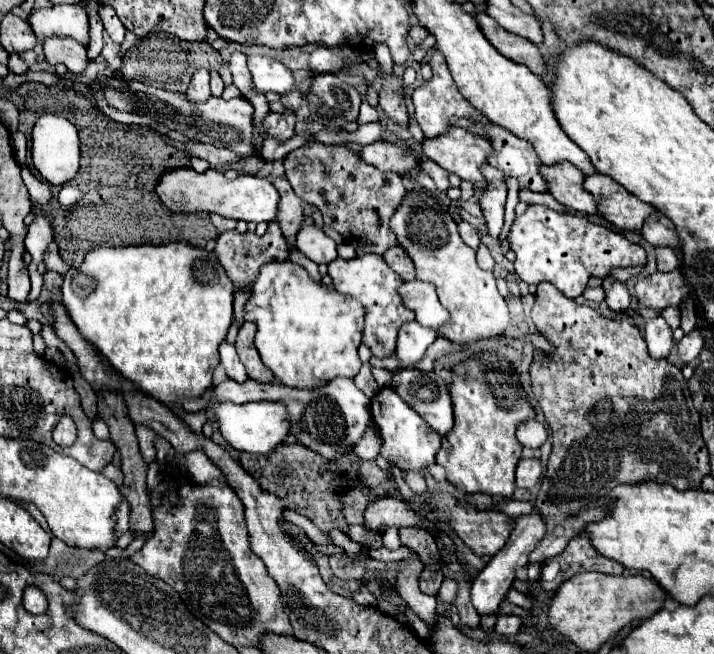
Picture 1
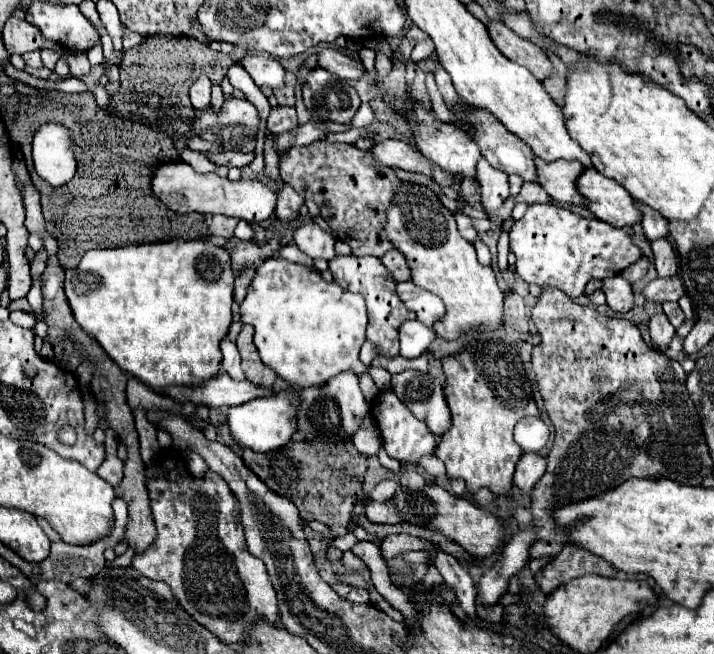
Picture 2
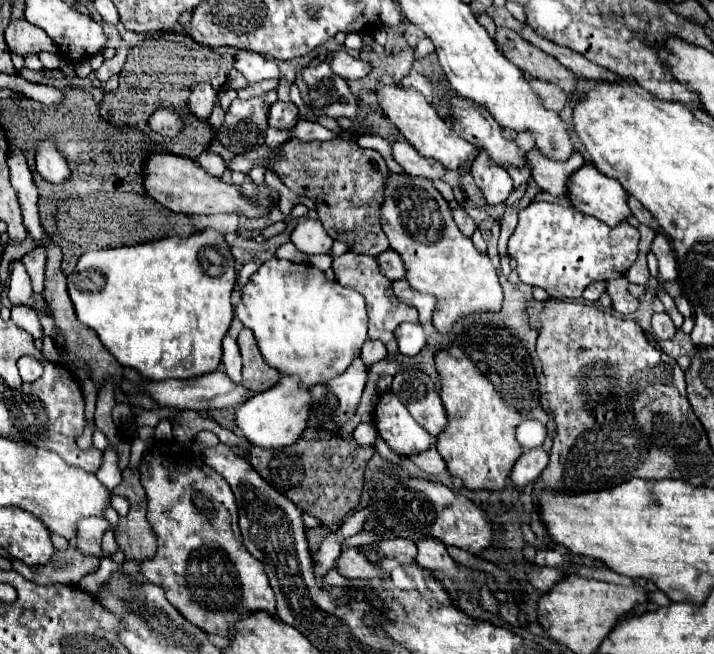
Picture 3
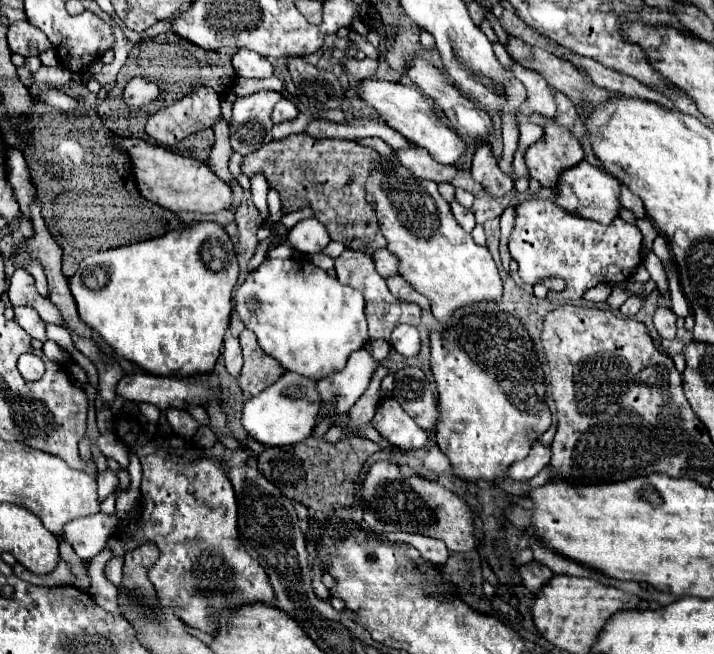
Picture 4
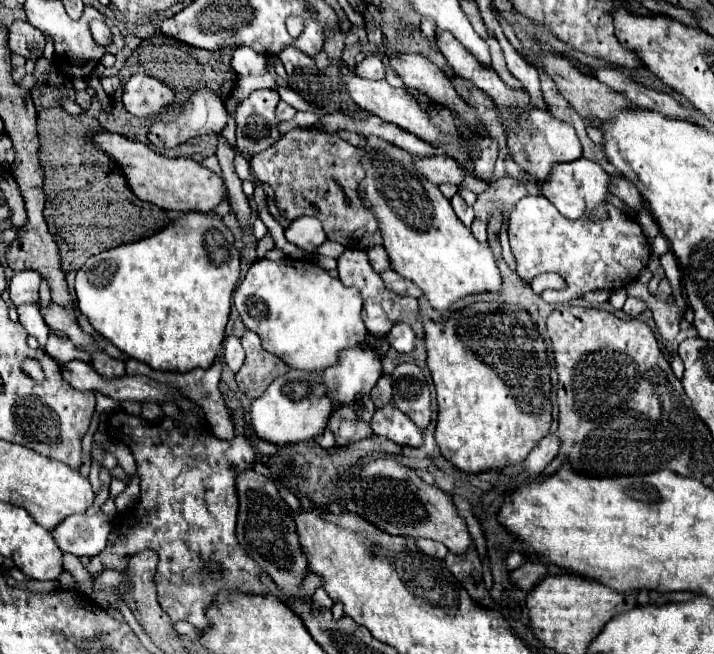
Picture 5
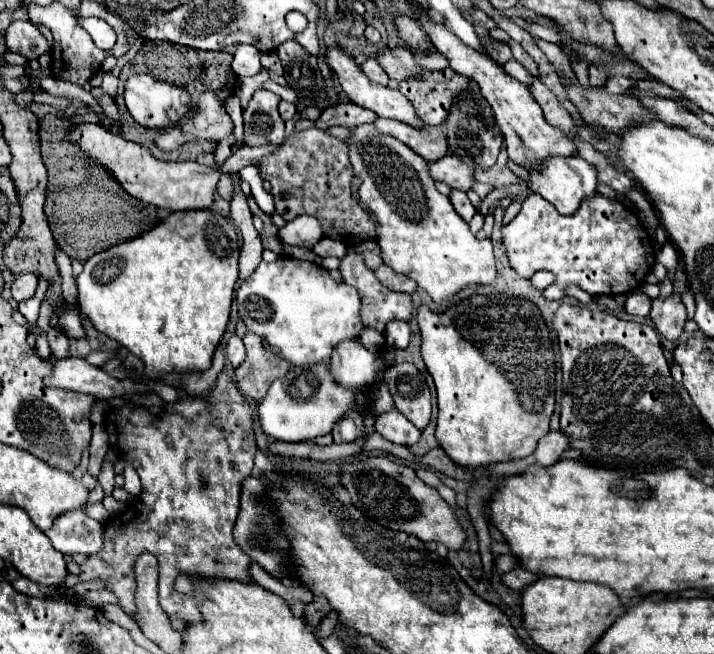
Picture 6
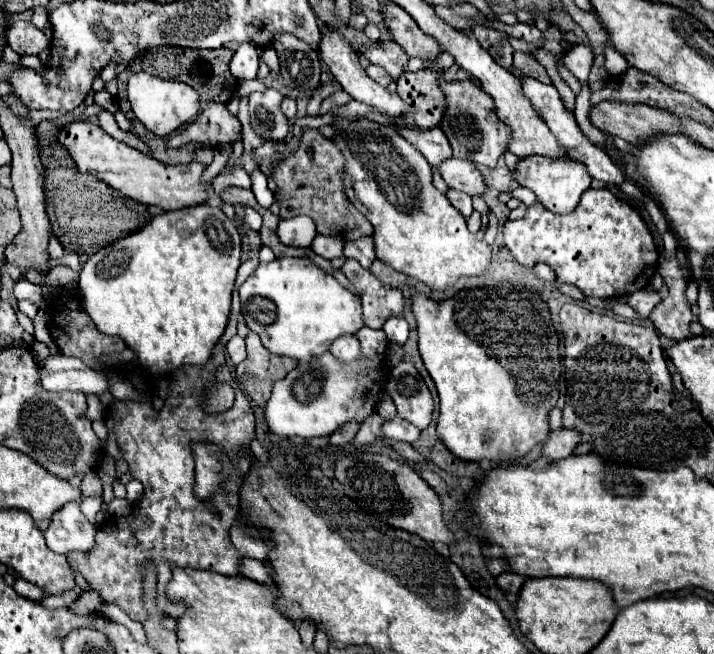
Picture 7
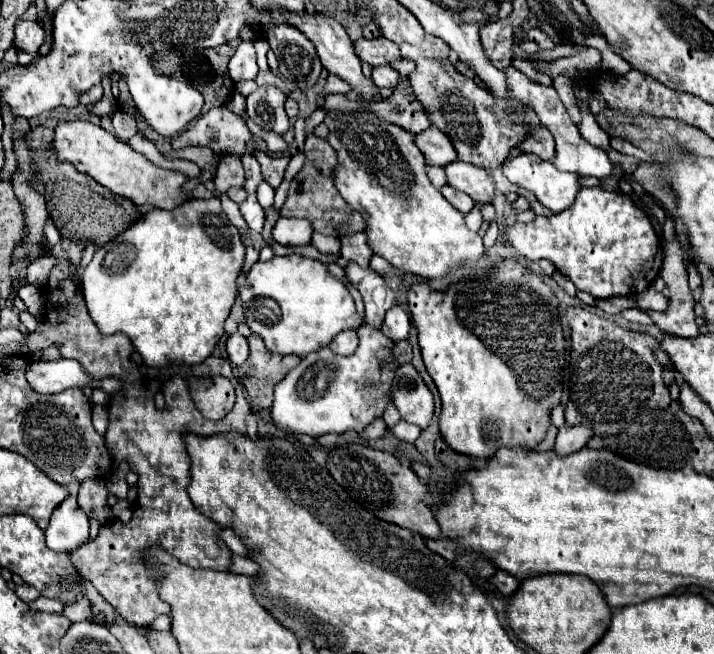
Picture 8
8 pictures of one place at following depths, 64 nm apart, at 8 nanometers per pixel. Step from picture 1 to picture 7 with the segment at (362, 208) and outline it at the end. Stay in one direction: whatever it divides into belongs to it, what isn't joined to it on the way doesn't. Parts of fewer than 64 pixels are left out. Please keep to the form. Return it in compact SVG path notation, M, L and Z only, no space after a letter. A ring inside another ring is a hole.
M308 130L302 136L300 148L290 158L284 158L274 172L274 180L278 184L276 196L280 200L280 218L294 216L310 216L316 224L318 234L334 236L340 240L356 240L372 234L370 222L350 204L344 196L340 172L344 166L342 152L332 144L332 140L324 138L318 130Z

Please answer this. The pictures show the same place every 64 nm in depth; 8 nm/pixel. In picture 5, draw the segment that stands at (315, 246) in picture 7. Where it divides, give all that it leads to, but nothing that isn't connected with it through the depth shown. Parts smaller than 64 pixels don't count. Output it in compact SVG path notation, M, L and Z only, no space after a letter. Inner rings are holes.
M326 240L326 242L322 244L322 248L318 248L316 252L318 252L318 254L322 254L322 256L332 256L332 258L340 258L340 256L342 256L342 252L344 252L344 246L342 246L342 244L338 244L338 242Z

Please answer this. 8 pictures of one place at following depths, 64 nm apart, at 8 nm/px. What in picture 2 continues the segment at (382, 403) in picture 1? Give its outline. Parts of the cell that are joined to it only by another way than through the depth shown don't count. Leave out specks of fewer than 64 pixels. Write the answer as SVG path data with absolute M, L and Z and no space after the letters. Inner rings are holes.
M392 389L381 392L380 399L372 405L372 413L382 436L382 446L386 448L388 456L400 460L402 464L406 462L418 464L422 456L432 454L436 450L436 436L428 430L426 424L422 424L412 416L412 412L398 400Z

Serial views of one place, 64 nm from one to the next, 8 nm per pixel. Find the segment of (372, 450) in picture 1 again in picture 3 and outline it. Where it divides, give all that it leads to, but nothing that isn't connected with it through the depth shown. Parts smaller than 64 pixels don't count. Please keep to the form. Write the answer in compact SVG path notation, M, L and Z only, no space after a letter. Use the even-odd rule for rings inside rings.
M364 422L364 424L360 424L356 430L354 430L354 440L358 442L358 444L374 444L374 440L376 440L376 428L374 428L374 424L372 422Z

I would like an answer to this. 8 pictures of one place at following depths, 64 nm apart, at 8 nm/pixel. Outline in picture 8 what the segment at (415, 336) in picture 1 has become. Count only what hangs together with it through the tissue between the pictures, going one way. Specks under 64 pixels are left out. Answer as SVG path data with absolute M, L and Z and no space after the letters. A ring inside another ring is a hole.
M394 306L386 312L386 318L384 318L384 324L382 324L382 332L394 340L394 342L400 342L400 340L406 340L408 338L408 330L410 330L410 318L408 314L400 308L400 306Z

